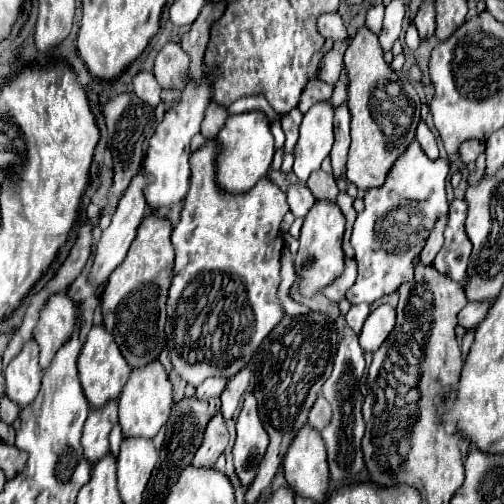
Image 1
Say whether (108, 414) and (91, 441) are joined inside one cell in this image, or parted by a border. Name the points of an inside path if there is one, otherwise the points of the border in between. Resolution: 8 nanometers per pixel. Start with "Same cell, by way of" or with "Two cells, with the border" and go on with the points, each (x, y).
Same cell, by way of (90, 440)

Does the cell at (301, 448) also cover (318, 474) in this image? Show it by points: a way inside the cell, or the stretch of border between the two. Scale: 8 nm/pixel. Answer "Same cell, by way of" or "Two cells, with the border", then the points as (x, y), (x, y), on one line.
Same cell, by way of (306, 466)

